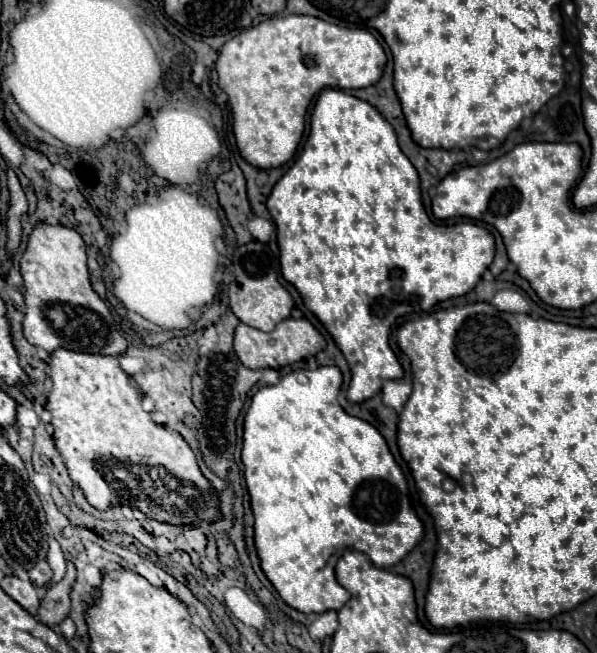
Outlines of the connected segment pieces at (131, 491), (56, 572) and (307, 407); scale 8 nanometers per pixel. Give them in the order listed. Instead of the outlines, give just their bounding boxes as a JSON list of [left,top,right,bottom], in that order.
[[45,348,217,524],[47,538,67,582],[241,366,423,614]]

